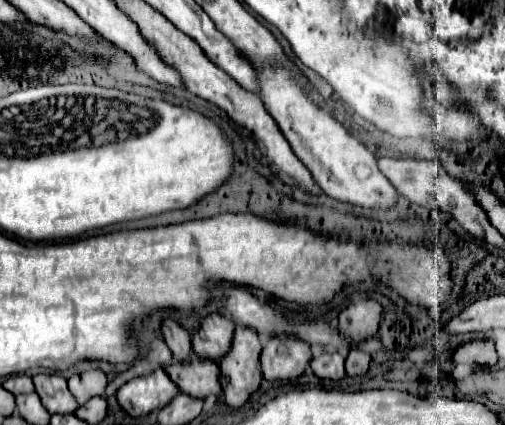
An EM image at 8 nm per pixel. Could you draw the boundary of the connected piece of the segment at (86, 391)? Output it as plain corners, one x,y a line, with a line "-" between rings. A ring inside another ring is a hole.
87,369
81,375
73,375
69,379
69,391
77,399
79,405
85,405
95,395
105,395
107,377
101,369

